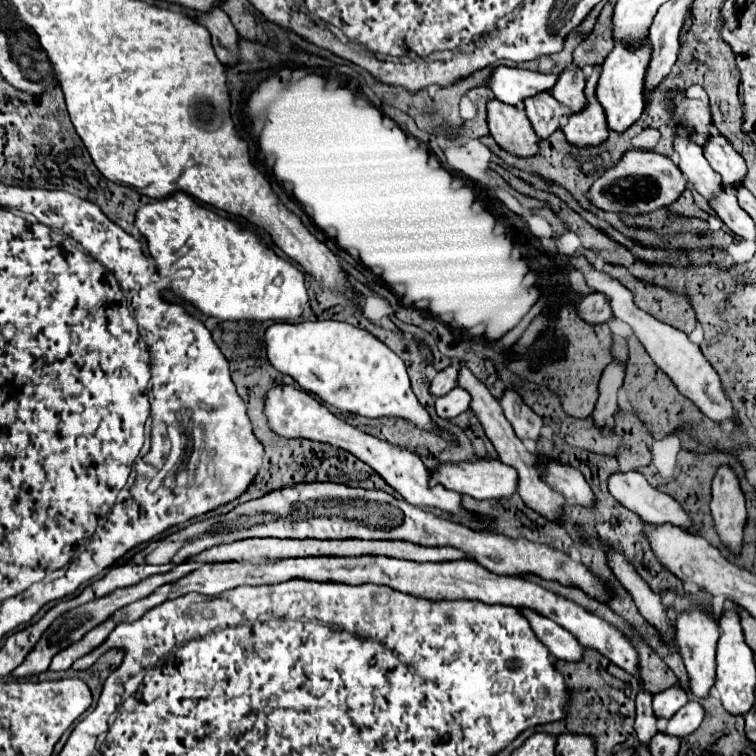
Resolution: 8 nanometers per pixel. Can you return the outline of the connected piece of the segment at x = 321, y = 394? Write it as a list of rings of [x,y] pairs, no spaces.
[[[334,320],[302,324],[278,322],[264,332],[264,344],[268,362],[278,372],[292,376],[302,390],[316,394],[324,404],[366,418],[402,418],[420,430],[442,436],[448,442],[456,440],[450,432],[442,430],[418,402],[410,388],[404,362],[372,334]]]

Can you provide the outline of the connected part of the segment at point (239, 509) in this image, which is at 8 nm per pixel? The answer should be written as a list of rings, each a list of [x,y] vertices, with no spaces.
[[[302,482],[278,488],[268,492],[262,498],[238,504],[226,514],[216,514],[204,520],[198,520],[166,540],[170,542],[192,542],[194,556],[212,548],[216,544],[228,544],[244,538],[398,538],[410,540],[422,546],[452,546],[462,550],[466,556],[482,564],[484,568],[496,574],[520,576],[534,572],[546,580],[558,580],[562,584],[574,584],[586,594],[596,596],[598,600],[606,598],[604,584],[584,566],[574,562],[568,554],[554,550],[544,544],[534,544],[528,540],[510,540],[488,530],[474,530],[460,522],[438,518],[432,512],[416,508],[406,500],[398,500],[384,490],[364,490],[352,488],[336,482]]]

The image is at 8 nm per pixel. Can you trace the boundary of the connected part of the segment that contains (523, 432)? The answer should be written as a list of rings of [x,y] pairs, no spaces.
[[[514,388],[504,390],[504,394],[500,398],[500,406],[518,438],[536,440],[540,436],[542,418],[538,414],[534,414],[534,410],[524,404],[524,400],[518,396],[518,392],[514,392]]]

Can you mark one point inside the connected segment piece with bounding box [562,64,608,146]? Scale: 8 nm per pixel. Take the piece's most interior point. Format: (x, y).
(588, 128)

